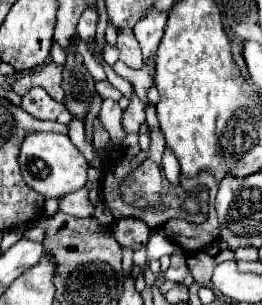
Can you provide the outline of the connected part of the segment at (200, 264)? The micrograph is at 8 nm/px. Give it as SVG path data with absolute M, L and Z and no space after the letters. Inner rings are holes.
M220 251L216 257L210 257L206 253L198 253L198 255L190 255L186 263L188 263L188 269L194 277L194 283L208 287L208 283L212 283L210 281L212 267L216 267L218 263L222 263L226 259L228 259L228 251Z

